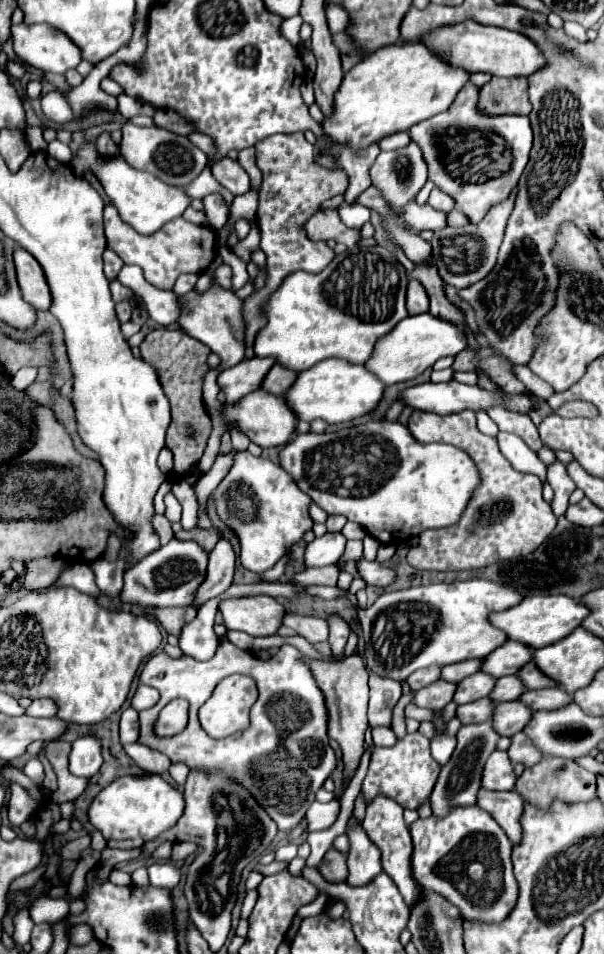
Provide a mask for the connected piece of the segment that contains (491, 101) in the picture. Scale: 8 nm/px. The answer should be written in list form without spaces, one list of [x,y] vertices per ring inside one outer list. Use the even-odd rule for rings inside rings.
[[[493,76],[479,92],[479,110],[485,114],[529,114],[527,80]]]

